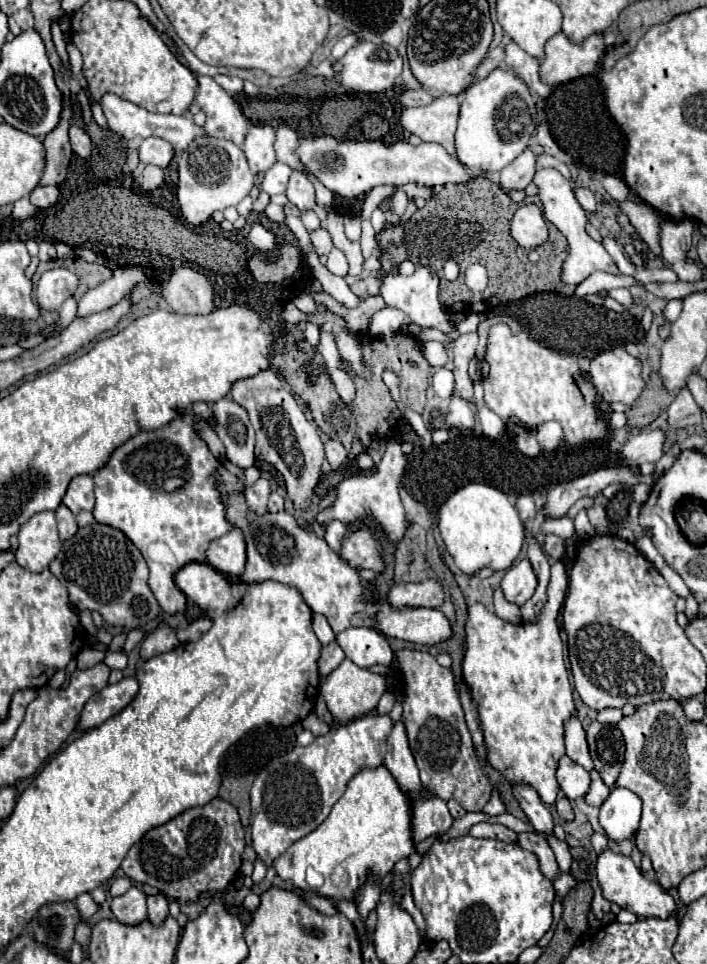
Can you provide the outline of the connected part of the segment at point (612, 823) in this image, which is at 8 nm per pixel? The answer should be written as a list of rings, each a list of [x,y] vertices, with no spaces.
[[[611,788],[607,800],[601,804],[599,822],[611,840],[631,838],[639,828],[643,800],[629,788]]]

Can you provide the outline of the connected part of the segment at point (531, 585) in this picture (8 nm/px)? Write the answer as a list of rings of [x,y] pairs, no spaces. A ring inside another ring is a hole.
[[[523,558],[515,566],[511,566],[501,580],[501,588],[505,598],[517,606],[523,606],[527,600],[531,600],[537,590],[537,576],[531,562]]]

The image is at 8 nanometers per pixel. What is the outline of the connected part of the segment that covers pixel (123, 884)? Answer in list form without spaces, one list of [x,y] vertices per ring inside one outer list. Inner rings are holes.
[[[119,876],[119,878],[113,880],[109,892],[111,892],[111,896],[121,896],[121,894],[125,894],[129,888],[131,888],[131,880],[129,880],[127,876]]]

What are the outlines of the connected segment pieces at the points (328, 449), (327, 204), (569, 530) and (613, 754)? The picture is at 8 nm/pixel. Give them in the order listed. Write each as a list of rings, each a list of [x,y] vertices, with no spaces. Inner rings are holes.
[[[327,440],[327,442],[325,442],[325,454],[327,454],[329,464],[331,464],[333,468],[337,468],[337,466],[345,460],[347,450],[345,450],[345,446],[343,446],[339,440]]]
[[[307,174],[309,176],[309,180],[313,182],[313,186],[315,186],[315,192],[317,192],[317,204],[321,206],[321,208],[325,208],[325,210],[329,210],[331,208],[331,202],[333,202],[333,194],[313,176],[313,174]]]
[[[547,518],[543,524],[543,530],[545,530],[545,534],[557,534],[565,540],[575,536],[575,526],[573,526],[573,520],[569,520],[569,518],[557,518],[557,520]]]
[[[593,722],[587,728],[587,742],[589,752],[595,762],[595,770],[601,774],[603,782],[611,788],[621,772],[623,766],[623,738],[621,732],[615,726],[603,726],[599,722]]]

